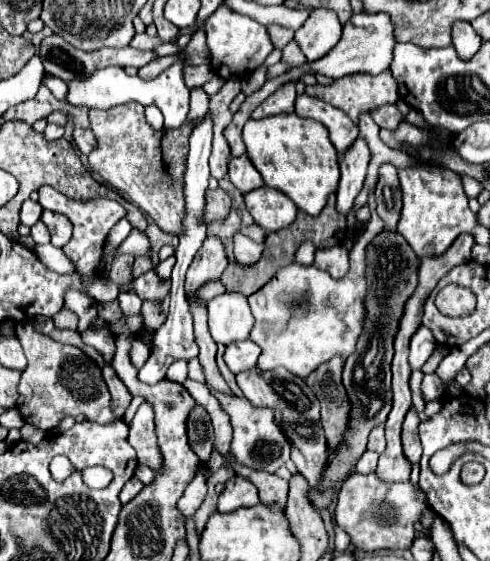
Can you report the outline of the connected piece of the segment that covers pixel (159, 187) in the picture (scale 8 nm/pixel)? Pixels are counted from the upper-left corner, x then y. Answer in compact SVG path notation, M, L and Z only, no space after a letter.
M203 89L191 91L189 119L177 129L155 131L143 115L143 105L125 103L107 111L89 109L89 123L97 137L97 149L89 155L91 169L115 191L125 193L139 209L143 209L161 231L169 235L181 233L181 215L185 215L185 197L181 187L181 175L185 173L185 155L189 153L189 135L195 129L195 121L203 119L209 111L209 97Z

